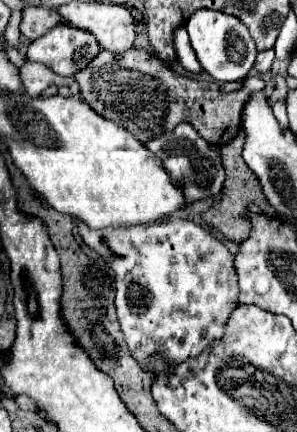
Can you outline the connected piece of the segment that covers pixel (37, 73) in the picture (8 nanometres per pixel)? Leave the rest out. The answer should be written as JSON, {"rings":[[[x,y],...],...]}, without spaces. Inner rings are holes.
{"rings":[[[24,63],[20,67],[20,75],[22,75],[22,81],[24,81],[24,87],[28,91],[30,97],[38,97],[46,87],[50,85],[56,85],[56,87],[70,87],[76,83],[74,77],[66,79],[66,77],[60,77],[56,75],[54,71],[50,71],[46,65],[40,65],[40,63]]]}

